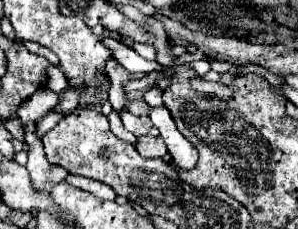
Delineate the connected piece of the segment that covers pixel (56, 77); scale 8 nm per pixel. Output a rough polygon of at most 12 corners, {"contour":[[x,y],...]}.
{"contour":[[53,64],[47,68],[46,87],[59,94],[68,79]]}

